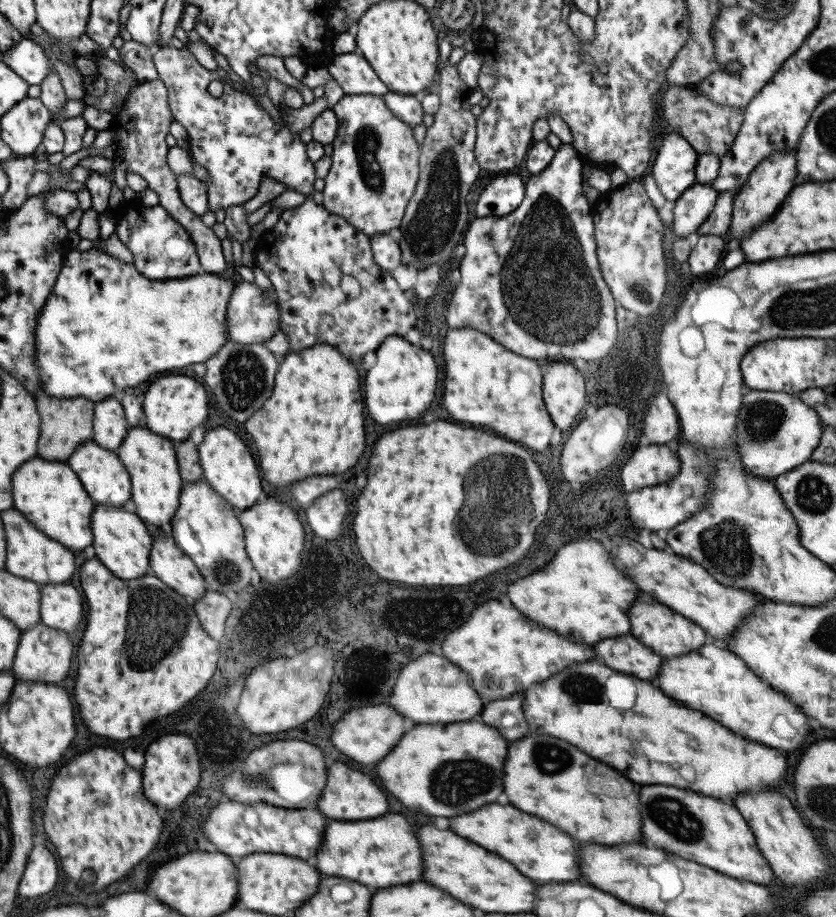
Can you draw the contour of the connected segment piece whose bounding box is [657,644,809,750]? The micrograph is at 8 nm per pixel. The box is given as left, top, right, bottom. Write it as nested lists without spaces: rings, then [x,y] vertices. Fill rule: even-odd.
[[[709,644],[695,652],[663,660],[657,672],[657,688],[665,696],[685,704],[691,710],[703,712],[745,740],[781,750],[793,750],[801,746],[803,736],[809,732],[805,724],[807,718],[797,706],[785,700],[786,696],[773,692],[766,682],[753,676],[753,672],[749,672],[745,666],[740,658],[721,650],[720,644]],[[773,722],[777,722],[777,726],[773,726]]]

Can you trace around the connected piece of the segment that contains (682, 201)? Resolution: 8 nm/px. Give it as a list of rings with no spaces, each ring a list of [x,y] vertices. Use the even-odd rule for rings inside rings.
[[[694,183],[674,200],[672,208],[672,232],[677,238],[695,233],[709,216],[719,192],[709,184]]]

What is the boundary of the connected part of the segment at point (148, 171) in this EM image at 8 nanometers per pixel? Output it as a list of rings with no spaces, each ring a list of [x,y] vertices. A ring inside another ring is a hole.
[[[155,80],[138,83],[134,91],[125,99],[117,118],[111,119],[109,129],[116,132],[116,139],[112,144],[117,145],[117,157],[127,162],[125,174],[133,172],[146,182],[146,186],[155,191],[158,196],[158,205],[164,208],[190,236],[193,241],[199,264],[205,273],[218,274],[225,268],[226,262],[222,255],[220,240],[201,221],[201,216],[191,212],[182,202],[176,190],[175,175],[166,164],[167,145],[165,136],[169,130],[172,114],[168,108],[165,85]]]

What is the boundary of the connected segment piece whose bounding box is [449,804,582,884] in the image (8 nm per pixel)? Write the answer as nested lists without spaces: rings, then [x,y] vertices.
[[[501,804],[481,806],[473,812],[455,816],[453,828],[449,826],[449,830],[511,862],[523,876],[527,876],[537,884],[578,882],[580,878],[575,852],[582,844],[574,839],[571,840],[568,834],[557,827],[553,828],[552,824],[545,824],[535,816],[525,816],[513,806],[501,806]]]

